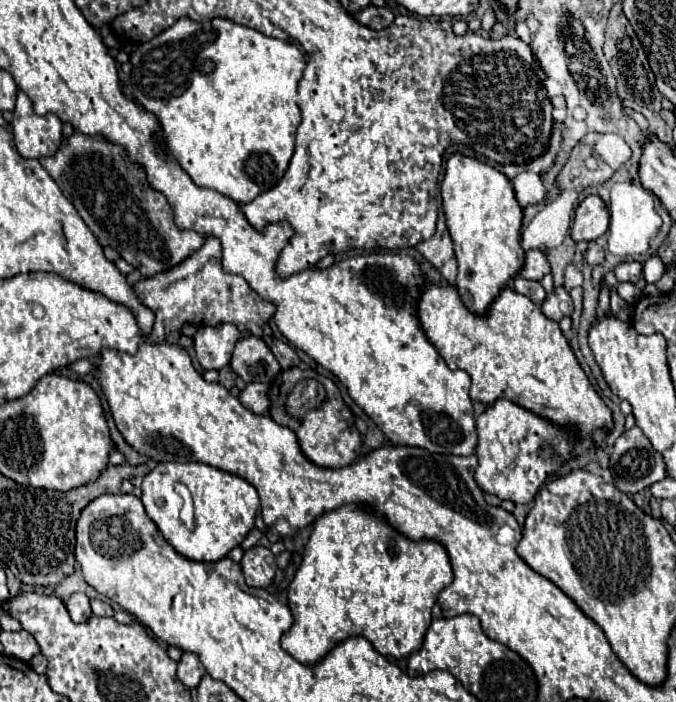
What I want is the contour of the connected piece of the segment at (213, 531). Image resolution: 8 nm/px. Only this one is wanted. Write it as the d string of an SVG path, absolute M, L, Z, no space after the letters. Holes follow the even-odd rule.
M161 462L157 464L141 482L141 502L145 506L145 514L155 522L157 530L163 538L173 546L173 550L195 562L217 562L225 558L229 550L239 546L243 538L255 524L255 516L259 512L259 494L257 490L243 478L213 468L203 462ZM175 476L179 482L189 482L191 494L195 498L197 508L197 528L189 532L179 522L179 510L183 506L183 498L175 492Z

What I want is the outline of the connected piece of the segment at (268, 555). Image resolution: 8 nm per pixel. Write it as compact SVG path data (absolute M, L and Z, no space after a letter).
M253 546L241 558L241 568L247 586L267 588L275 576L275 554L265 546Z

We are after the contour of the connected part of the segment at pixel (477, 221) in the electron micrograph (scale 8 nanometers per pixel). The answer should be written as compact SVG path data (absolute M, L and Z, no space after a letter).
M453 152L447 160L441 198L459 262L457 288L463 304L471 312L483 314L501 288L505 288L507 282L521 270L525 256L519 240L523 208L515 198L511 180L503 172L475 156L459 152Z

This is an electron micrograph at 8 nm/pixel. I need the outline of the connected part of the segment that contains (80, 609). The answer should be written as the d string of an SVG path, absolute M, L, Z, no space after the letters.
M73 594L67 602L67 610L73 622L85 622L91 616L89 598L85 594Z

